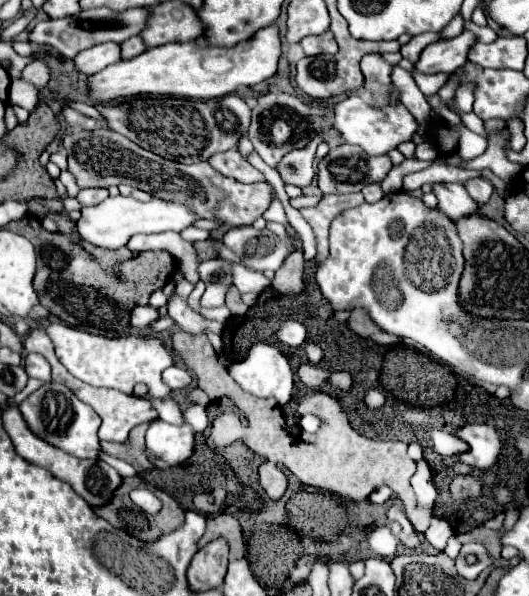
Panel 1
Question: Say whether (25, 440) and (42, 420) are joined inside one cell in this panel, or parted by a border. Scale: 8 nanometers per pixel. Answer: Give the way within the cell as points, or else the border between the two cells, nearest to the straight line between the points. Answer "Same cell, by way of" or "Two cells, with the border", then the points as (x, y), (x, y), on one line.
Two cells, with the border (18, 406), (27, 427), (37, 437), (46, 441), (49, 445), (54, 445), (57, 449), (73, 455), (73, 457), (99, 460)

